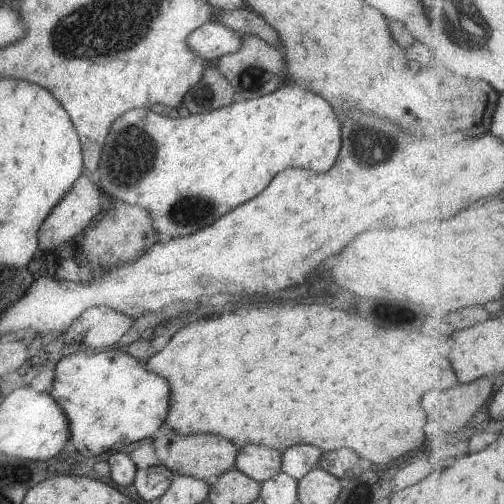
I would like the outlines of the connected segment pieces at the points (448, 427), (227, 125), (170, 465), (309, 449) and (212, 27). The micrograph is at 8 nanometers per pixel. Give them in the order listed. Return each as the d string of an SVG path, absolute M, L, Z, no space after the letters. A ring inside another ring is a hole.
M484 377L470 384L461 383L460 386L447 390L447 392L425 392L421 396L421 408L427 414L425 422L425 434L435 434L435 432L457 432L469 424L469 420L493 399L493 382L491 378Z
M283 82L279 85L275 91L270 94L261 96L260 98L250 99L249 101L239 102L239 99L235 100L235 104L229 104L210 112L203 113L190 113L187 118L161 118L159 114L150 112L149 109L128 109L123 112L109 128L107 138L105 138L105 144L103 144L103 150L101 150L101 158L99 158L99 164L97 164L97 172L99 172L99 184L103 188L103 192L107 192L113 200L119 200L119 202L125 202L125 204L131 204L134 206L141 206L141 209L149 208L148 216L151 217L151 226L156 235L159 235L161 239L170 239L173 237L183 236L185 234L191 234L207 224L211 224L213 220L217 220L219 216L223 216L225 212L233 210L237 206L244 204L251 198L257 196L267 187L267 184L271 181L271 178L283 170L283 168L299 168L306 169L315 173L327 172L333 162L335 162L335 156L339 152L339 146L341 146L341 134L340 125L338 120L335 120L335 112L331 110L331 106L311 94L303 86L297 86L297 84L289 84Z
M167 428L164 435L154 439L151 445L160 464L168 468L175 476L185 475L204 481L208 487L215 485L222 473L234 468L235 458L239 450L231 442L210 433L182 436Z
M296 444L288 447L281 452L280 471L299 481L317 466L321 454L322 451L312 445Z
M211 19L187 34L186 45L197 57L212 64L216 58L236 51L240 45L240 36Z

